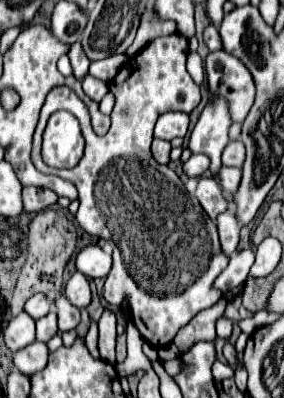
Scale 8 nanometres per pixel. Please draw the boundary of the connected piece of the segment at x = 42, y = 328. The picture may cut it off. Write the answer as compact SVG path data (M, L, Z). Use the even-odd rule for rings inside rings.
M50 311L46 317L36 321L36 339L48 343L54 335L58 333L58 315L54 315L54 311Z

